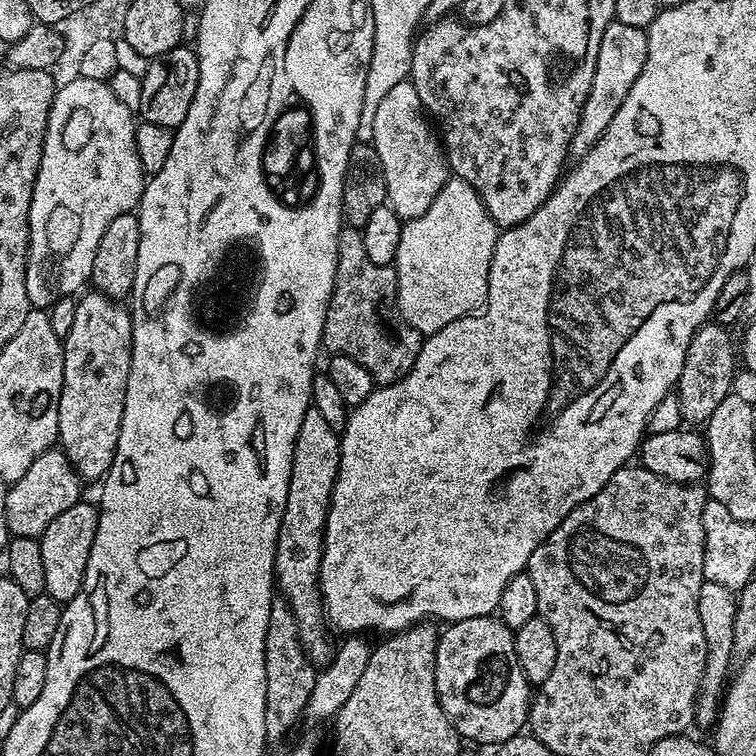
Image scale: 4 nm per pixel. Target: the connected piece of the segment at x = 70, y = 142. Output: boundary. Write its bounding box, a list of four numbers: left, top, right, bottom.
[26,75,146,310]

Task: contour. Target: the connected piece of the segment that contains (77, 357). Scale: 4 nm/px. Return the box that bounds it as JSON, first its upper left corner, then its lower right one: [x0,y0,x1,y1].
[58,290,132,482]

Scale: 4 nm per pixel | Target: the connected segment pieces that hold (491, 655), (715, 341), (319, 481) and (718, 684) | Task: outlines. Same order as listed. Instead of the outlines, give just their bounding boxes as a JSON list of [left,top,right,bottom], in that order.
[[434,614,530,746],[676,322,738,425],[274,408,340,666],[695,581,737,727]]

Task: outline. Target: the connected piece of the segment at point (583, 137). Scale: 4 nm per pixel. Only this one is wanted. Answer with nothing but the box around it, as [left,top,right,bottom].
[568,18,648,157]

